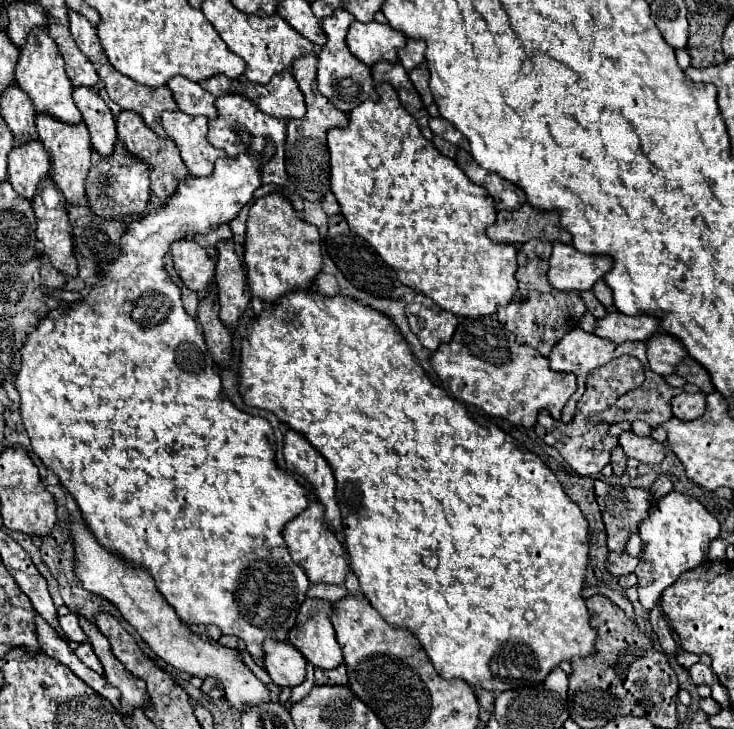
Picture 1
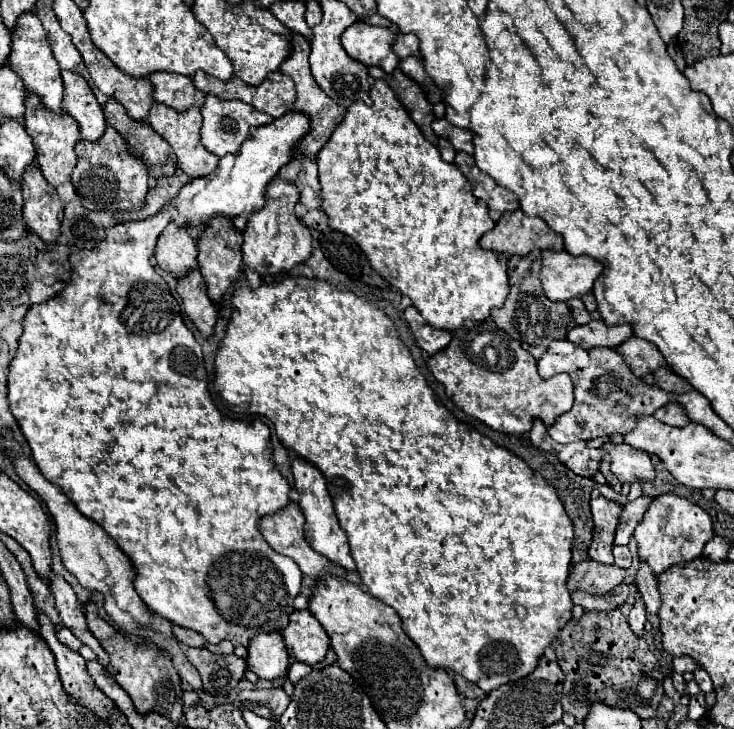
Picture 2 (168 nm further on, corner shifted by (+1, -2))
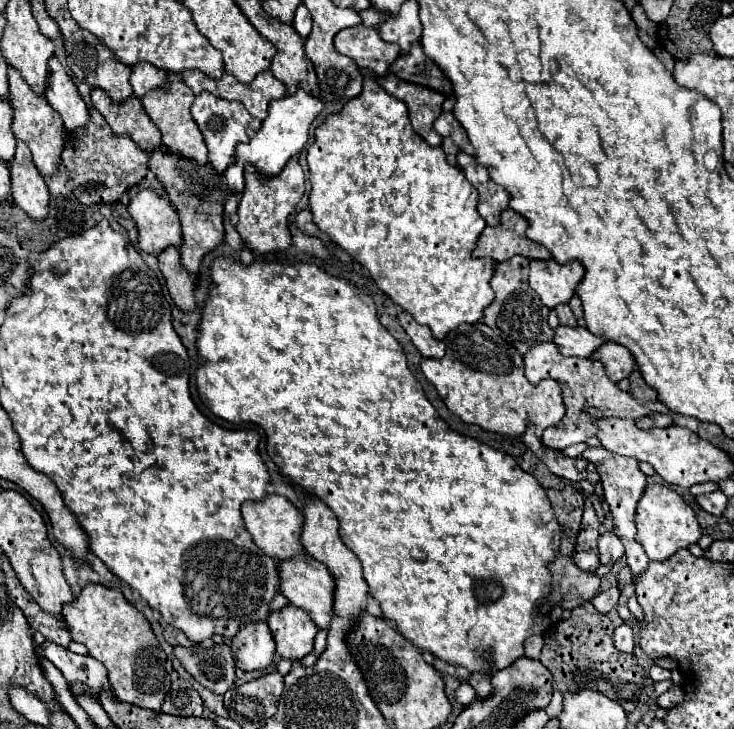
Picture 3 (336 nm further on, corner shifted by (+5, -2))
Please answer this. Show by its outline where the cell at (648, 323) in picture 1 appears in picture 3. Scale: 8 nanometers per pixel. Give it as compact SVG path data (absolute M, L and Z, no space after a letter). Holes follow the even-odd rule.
M558 326L554 330L554 340L552 340L560 354L564 356L578 356L578 358L588 358L592 356L592 350L596 350L598 346L604 344L602 338L594 336L588 328L576 326L576 328L568 328L568 326Z

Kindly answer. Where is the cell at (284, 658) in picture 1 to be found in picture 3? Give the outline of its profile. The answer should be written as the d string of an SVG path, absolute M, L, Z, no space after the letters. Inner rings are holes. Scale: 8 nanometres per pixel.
M250 622L232 638L232 656L240 670L266 670L274 662L274 640L266 622Z

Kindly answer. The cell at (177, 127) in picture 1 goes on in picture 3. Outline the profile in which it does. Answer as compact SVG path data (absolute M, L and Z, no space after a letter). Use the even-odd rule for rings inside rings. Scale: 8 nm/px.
M168 72L168 86L150 90L144 98L142 104L148 112L148 116L152 118L152 122L160 128L162 132L162 144L166 144L172 152L180 152L186 158L192 158L196 162L206 164L206 144L202 140L202 134L194 122L194 118L190 116L190 106L194 102L194 92L188 90L188 86L182 82L182 78L176 72Z

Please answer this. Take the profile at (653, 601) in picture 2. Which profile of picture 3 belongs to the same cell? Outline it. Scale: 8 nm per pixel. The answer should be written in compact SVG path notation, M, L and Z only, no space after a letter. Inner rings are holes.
M586 448L580 458L592 462L600 474L600 482L604 486L604 500L610 506L612 512L612 520L614 520L614 534L622 540L624 548L626 548L626 562L632 568L632 576L638 578L646 566L648 566L648 556L644 554L642 546L634 540L636 536L636 526L634 526L634 514L636 514L636 502L640 500L644 488L646 488L646 476L640 472L638 468L638 460L634 458L624 458L618 454L612 454L604 448Z

